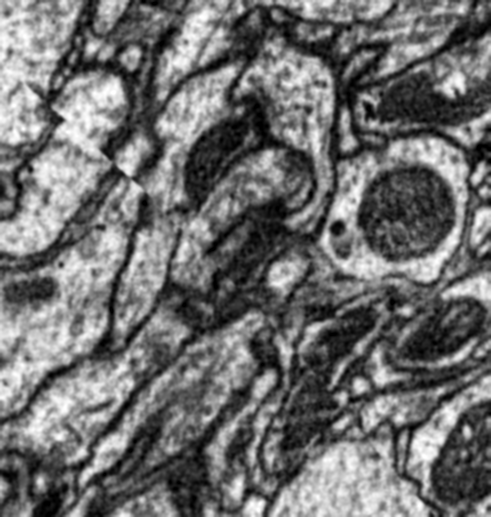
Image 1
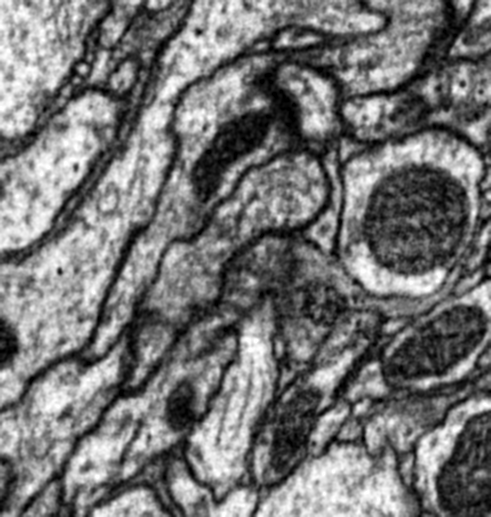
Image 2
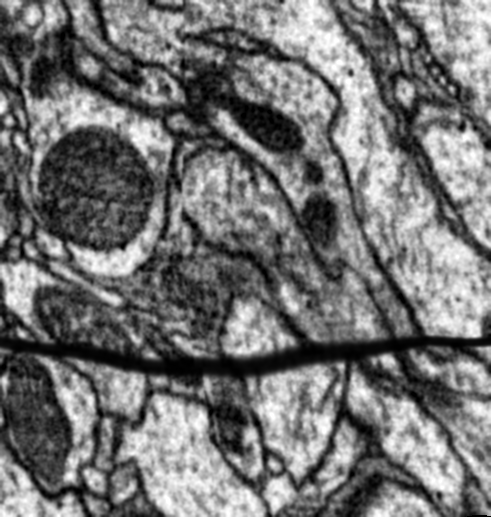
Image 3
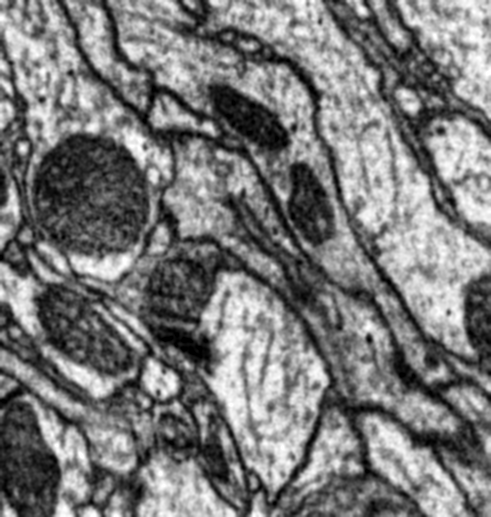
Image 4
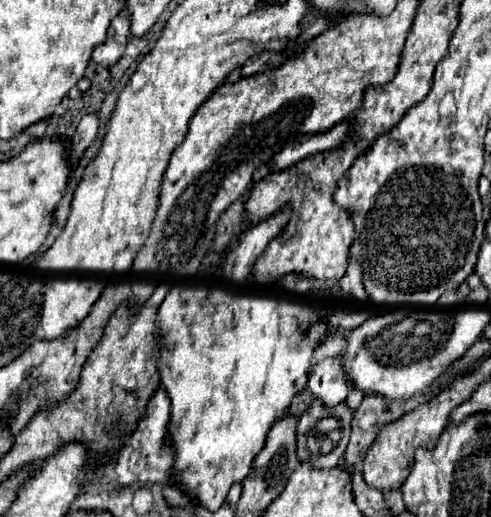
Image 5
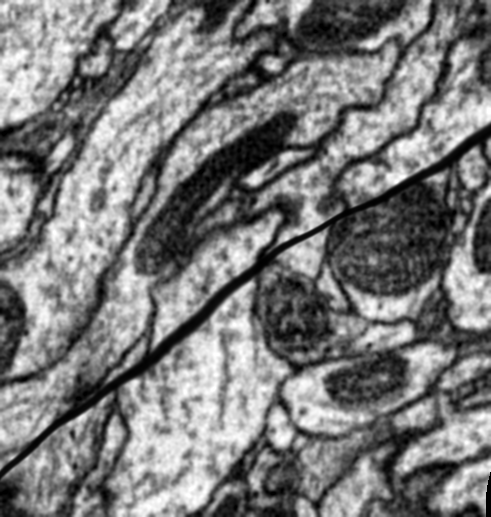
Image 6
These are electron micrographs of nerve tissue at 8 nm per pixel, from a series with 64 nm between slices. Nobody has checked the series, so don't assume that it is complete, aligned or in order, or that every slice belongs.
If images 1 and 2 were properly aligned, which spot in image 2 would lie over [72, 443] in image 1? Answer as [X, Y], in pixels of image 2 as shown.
[65, 436]

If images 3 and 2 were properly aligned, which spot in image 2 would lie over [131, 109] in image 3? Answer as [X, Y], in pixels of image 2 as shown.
[383, 140]

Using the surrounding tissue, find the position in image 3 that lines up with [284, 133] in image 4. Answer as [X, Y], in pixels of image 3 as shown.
[296, 133]

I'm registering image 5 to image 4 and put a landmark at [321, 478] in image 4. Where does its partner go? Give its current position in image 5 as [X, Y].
[164, 478]

